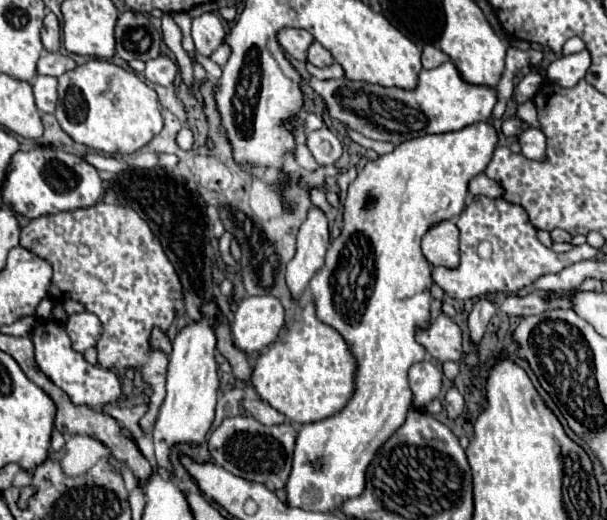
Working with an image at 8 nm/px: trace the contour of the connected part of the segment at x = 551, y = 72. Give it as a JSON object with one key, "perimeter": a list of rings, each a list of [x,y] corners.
{"perimeter":[[[583,50],[583,52],[571,54],[571,56],[561,56],[561,58],[553,60],[547,66],[545,76],[563,88],[571,88],[581,78],[585,78],[589,66],[591,66],[591,54],[587,54],[587,50]]]}

